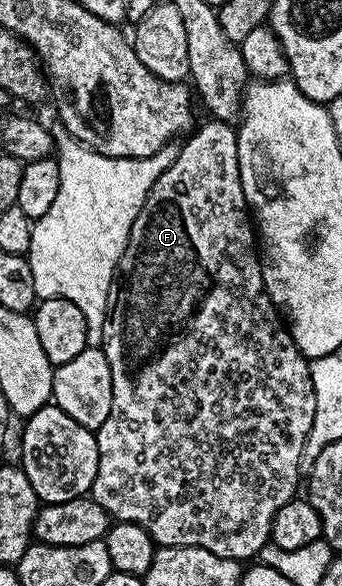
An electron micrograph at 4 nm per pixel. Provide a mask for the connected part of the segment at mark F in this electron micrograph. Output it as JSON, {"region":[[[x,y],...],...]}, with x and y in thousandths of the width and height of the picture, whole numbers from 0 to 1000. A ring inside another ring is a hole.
{"region":[[[608,206],[594,218],[561,222],[523,253],[518,275],[459,302],[430,331],[415,357],[383,386],[371,423],[348,440],[336,466],[330,502],[319,512],[313,546],[301,556],[298,599],[327,633],[327,695],[307,722],[289,729],[278,751],[289,792],[266,838],[272,848],[348,889],[392,882],[465,933],[585,933],[670,951],[743,956],[792,916],[798,882],[816,867],[865,850],[880,831],[880,766],[898,751],[921,710],[921,666],[909,648],[904,614],[868,596],[839,563],[822,532],[781,505],[769,485],[769,451],[751,427],[751,394],[728,365],[722,338],[705,316],[699,294],[699,232],[670,210]]]}

